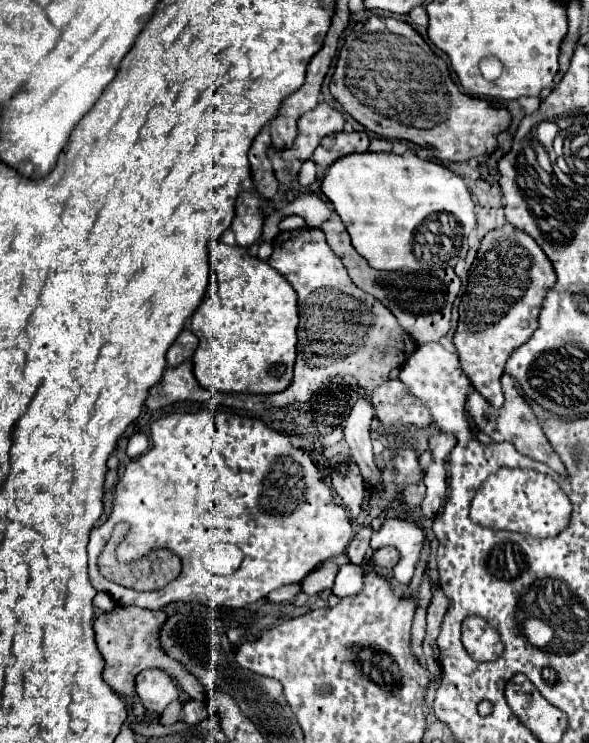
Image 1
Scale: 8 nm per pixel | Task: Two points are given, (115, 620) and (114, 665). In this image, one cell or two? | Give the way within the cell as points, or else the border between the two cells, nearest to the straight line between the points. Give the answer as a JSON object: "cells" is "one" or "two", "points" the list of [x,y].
{"cells":"one","points":[[122,643]]}

